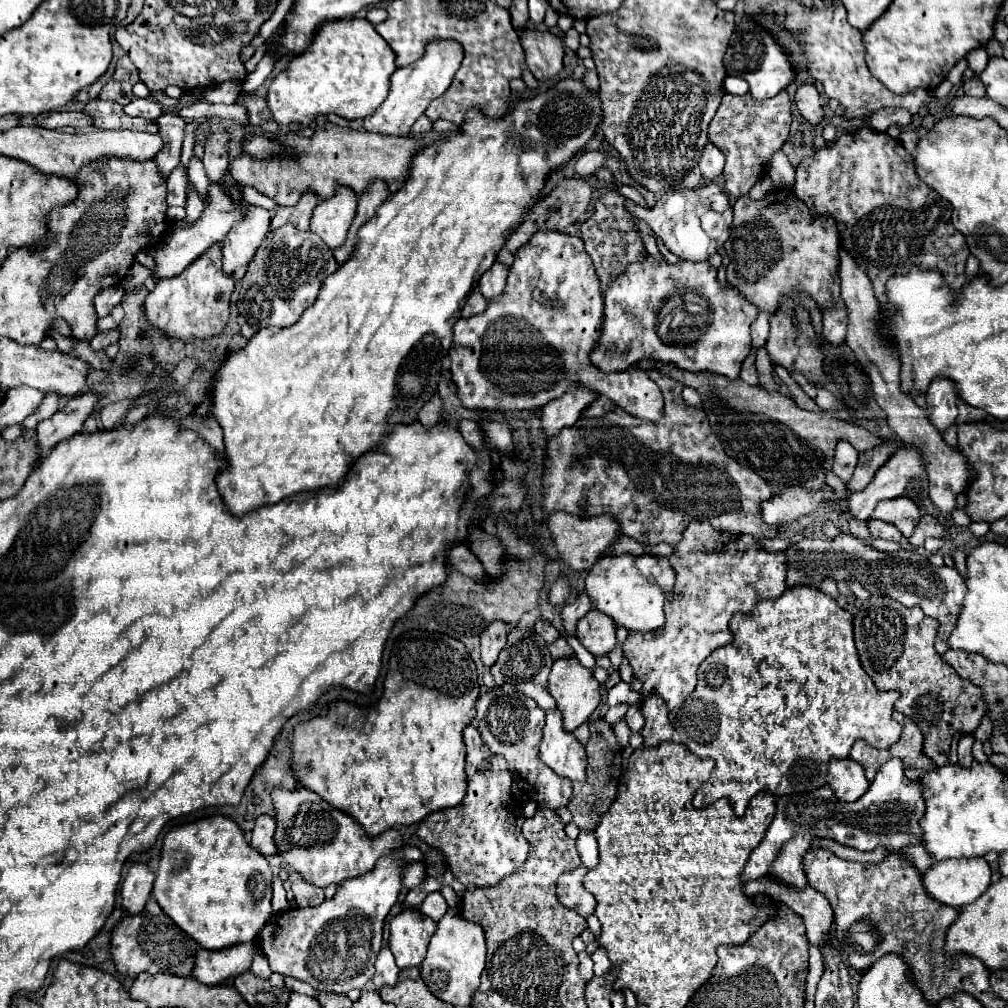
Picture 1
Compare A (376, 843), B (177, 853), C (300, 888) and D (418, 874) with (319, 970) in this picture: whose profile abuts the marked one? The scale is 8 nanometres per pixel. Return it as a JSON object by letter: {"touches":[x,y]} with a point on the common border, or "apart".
{"A":{"touches":[371,869]},"B":{"touches":[262,927]},"C":{"touches":[311,906]},"D":{"touches":[402,876]}}

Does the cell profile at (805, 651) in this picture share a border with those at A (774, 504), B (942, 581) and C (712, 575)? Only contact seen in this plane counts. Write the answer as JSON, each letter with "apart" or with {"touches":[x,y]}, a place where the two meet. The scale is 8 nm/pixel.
{"A":"apart","B":{"touches":[804,585]},"C":{"touches":[727,643]}}

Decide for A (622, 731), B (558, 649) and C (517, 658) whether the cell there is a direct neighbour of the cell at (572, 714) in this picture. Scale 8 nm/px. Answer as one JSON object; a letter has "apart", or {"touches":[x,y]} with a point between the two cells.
{"A":"apart","B":{"touches":[564,657]},"C":{"touches":[547,685]}}

